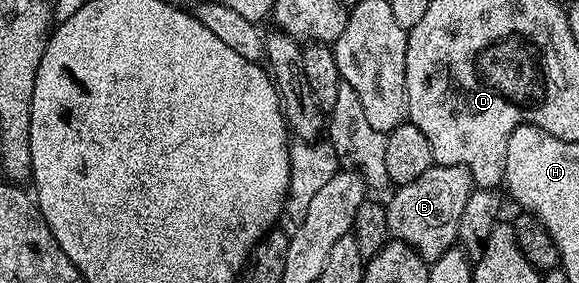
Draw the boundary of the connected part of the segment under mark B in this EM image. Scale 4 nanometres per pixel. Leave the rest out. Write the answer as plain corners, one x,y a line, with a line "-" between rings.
432,165
418,180
399,187
392,199
387,199
388,233
404,242
427,263
432,263
442,252
457,245
462,210
474,189
472,177
463,166

